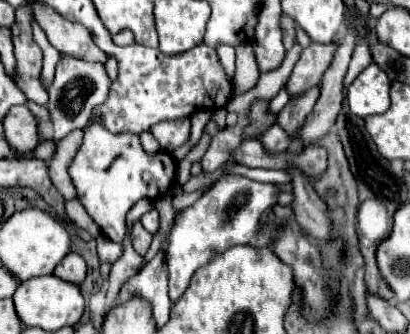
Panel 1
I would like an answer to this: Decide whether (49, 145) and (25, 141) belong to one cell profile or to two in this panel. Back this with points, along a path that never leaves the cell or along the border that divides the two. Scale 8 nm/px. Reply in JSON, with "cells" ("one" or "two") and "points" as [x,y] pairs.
{"cells":"two","points":[[26,157],[28,153],[31,153],[31,150],[34,150],[36,148],[36,145],[38,145],[38,143],[40,143],[41,140]]}

